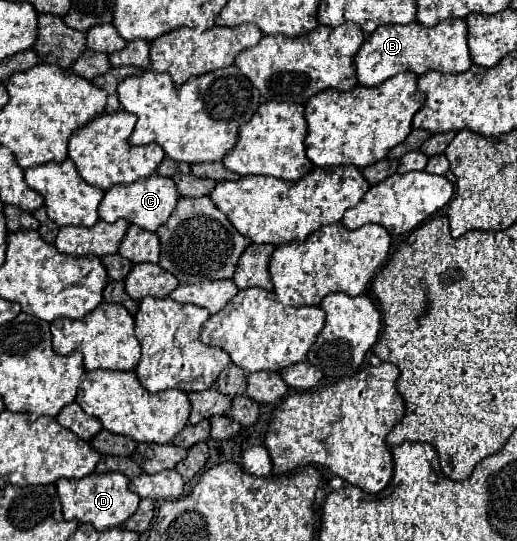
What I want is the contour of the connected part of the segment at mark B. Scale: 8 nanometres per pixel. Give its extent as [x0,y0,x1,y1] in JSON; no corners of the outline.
[356,20,472,86]

